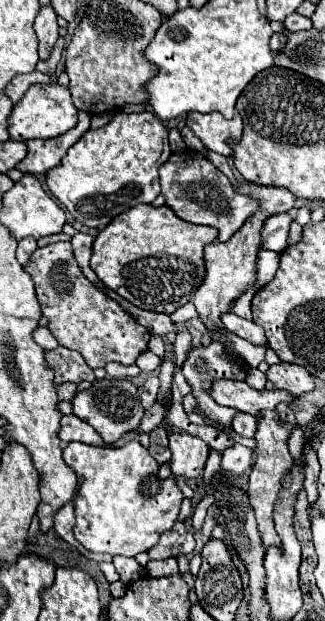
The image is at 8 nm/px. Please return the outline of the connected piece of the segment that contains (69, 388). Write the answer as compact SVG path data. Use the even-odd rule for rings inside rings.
M71 382L56 386L58 401L71 401L76 395L77 386L78 384Z

